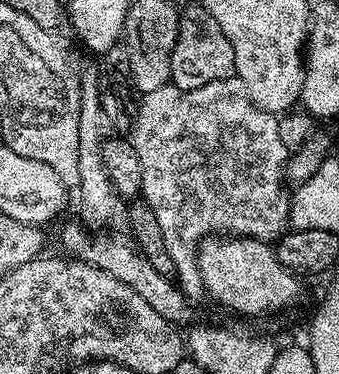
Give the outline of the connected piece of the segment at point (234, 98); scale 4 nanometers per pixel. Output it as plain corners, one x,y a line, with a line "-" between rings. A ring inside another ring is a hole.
235,76
226,80
214,80
214,84
202,84
202,88
194,88
193,90
183,90
169,84
143,95
139,102
135,107
135,110
137,109
136,118
134,114
134,129
131,131
130,141
138,152
138,160
142,164
142,198
143,201
150,204
150,208
154,208
154,216
158,216
158,225
162,227
162,240
166,240
166,252
170,252
170,260
174,260
176,265
174,278
181,292
189,300
204,298
206,291
198,268
198,252
200,244
205,238
209,236
243,236
272,244
289,229
291,201
290,190
287,190
289,187
286,185
286,167
290,151
283,146
279,136
277,115
268,114
262,108
258,108
258,104
254,104
250,100
250,92
246,92
246,84
242,84
242,80

